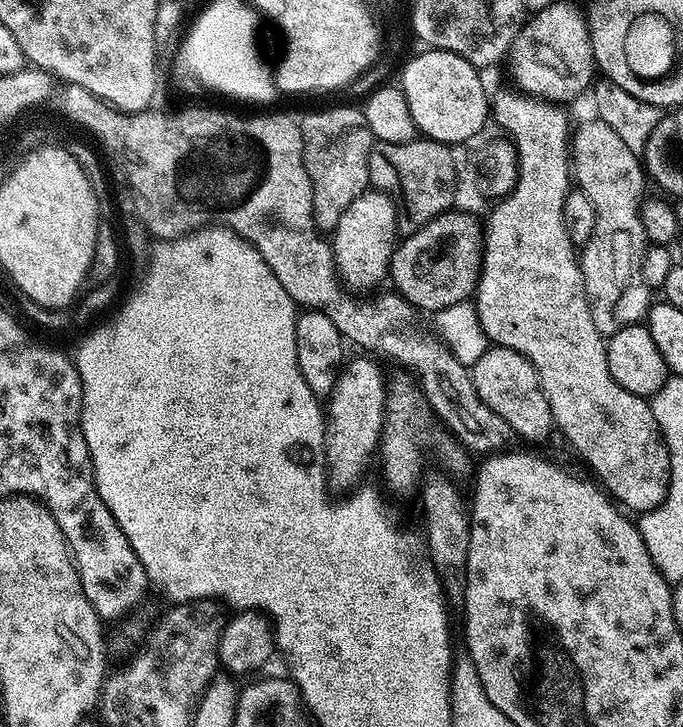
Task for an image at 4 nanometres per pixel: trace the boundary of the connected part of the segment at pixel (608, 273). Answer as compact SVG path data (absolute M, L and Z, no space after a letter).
M599 118L586 120L577 128L575 125L570 154L575 185L594 206L594 230L578 259L594 326L607 338L626 326L641 323L650 307L650 289L642 278L646 237L640 217L646 172L641 159Z

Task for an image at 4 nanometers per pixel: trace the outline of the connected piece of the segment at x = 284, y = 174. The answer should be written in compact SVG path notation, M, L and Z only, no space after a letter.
M276 110L272 113L276 120L259 120L256 114L252 114L252 136L260 136L260 140L268 144L268 156L272 156L272 168L268 168L268 180L264 180L264 188L260 188L260 192L256 192L256 196L252 196L252 200L248 200L248 204L244 204L240 212L236 212L233 230L243 240L250 241L258 250L258 254L262 254L266 266L274 270L274 278L282 282L282 290L286 290L286 294L290 294L292 301L301 309L326 314L326 318L330 318L330 322L338 326L340 335L349 345L357 344L365 353L382 352L398 360L400 366L418 381L424 400L436 413L437 420L456 437L456 443L461 448L469 453L481 452L479 455L484 458L511 449L515 445L512 443L517 443L518 437L499 414L494 414L494 410L490 410L486 402L479 400L478 390L474 390L469 365L458 362L458 358L454 358L454 354L442 340L435 338L431 333L424 334L420 329L415 328L417 313L403 296L391 294L392 296L376 296L373 300L351 300L340 292L341 285L334 279L332 253L327 247L320 248L320 240L316 237L318 232L312 218L312 183L304 170L300 125L283 111Z

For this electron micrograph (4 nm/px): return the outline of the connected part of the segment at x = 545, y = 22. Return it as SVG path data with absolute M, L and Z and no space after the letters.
M548 4L527 17L524 28L514 38L506 65L523 95L545 102L576 100L593 87L597 75L596 59L585 15L572 4Z

